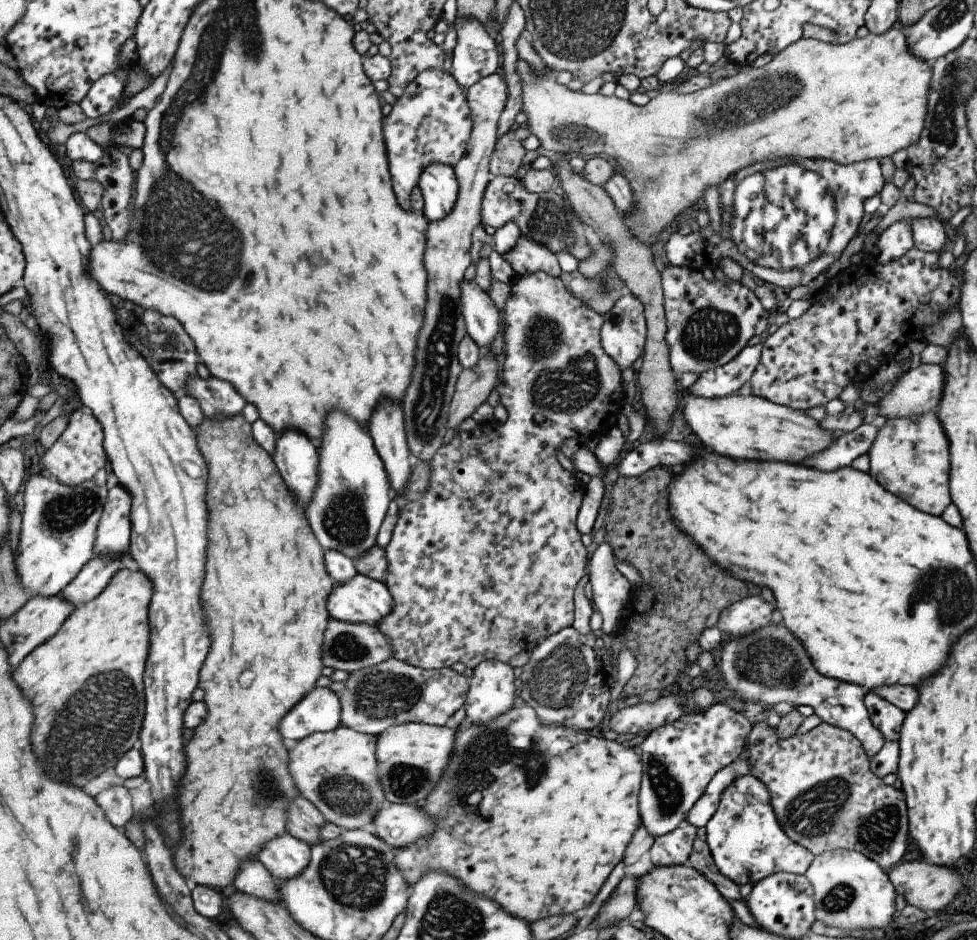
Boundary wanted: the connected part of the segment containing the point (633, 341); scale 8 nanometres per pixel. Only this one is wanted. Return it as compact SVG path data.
M627 292L603 315L601 345L621 370L643 355L647 339L647 320L642 301Z

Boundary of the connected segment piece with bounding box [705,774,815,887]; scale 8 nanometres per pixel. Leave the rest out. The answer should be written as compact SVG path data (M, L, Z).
M748 774L736 777L725 788L725 791L720 797L716 812L706 823L705 831L707 834L707 843L718 870L739 887L742 886L742 884L753 885L768 875L779 872L805 875L810 863L814 860L814 854L801 844L794 842L784 830L782 830L777 819L777 814L770 804L770 799L770 793L766 785L754 775Z

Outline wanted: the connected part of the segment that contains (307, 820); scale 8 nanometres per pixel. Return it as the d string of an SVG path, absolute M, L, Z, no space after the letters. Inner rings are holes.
M303 795L293 798L287 810L286 828L295 839L308 842L310 846L323 841L319 830L325 825L320 811Z

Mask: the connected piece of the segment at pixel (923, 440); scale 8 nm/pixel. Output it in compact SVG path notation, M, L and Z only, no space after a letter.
M936 412L913 417L888 419L867 452L869 473L894 496L923 513L941 517L952 503L948 472L950 452L946 434L936 418Z

